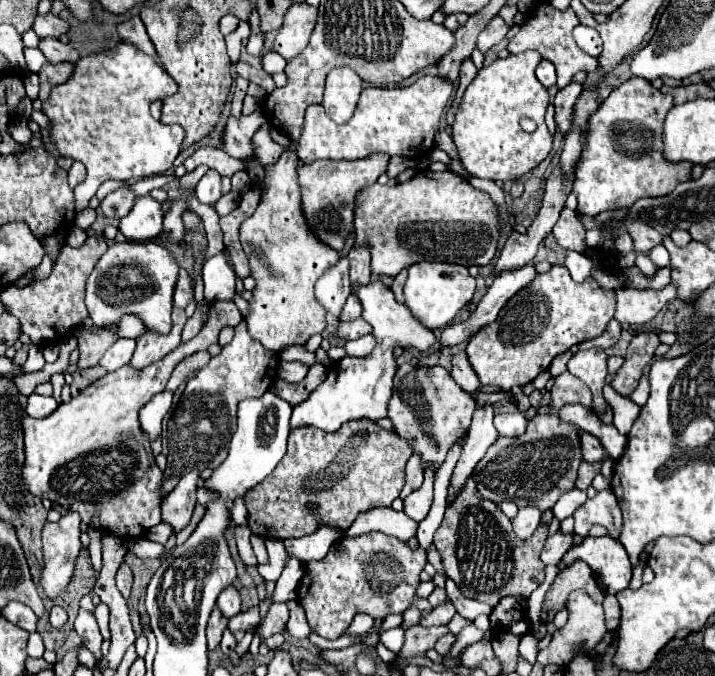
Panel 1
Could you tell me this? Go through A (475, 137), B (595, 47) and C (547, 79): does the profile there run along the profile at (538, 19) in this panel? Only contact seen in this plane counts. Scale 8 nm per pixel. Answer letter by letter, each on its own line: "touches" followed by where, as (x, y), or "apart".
A: touches (529, 49)
B: touches (579, 46)
C: touches (553, 66)

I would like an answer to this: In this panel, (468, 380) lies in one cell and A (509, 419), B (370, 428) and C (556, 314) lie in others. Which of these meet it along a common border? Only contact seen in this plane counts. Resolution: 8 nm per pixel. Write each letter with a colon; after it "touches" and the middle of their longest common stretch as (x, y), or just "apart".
A: apart
B: apart
C: touches (472, 368)

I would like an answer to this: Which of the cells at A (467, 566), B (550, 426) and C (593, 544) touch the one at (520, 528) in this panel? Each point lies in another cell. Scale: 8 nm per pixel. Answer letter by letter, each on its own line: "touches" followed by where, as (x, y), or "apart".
A: touches (518, 536)
B: touches (531, 506)
C: apart

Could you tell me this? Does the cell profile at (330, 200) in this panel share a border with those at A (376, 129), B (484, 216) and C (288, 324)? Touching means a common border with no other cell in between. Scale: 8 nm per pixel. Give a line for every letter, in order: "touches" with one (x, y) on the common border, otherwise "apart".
A: touches (346, 159)
B: touches (354, 204)
C: touches (304, 218)

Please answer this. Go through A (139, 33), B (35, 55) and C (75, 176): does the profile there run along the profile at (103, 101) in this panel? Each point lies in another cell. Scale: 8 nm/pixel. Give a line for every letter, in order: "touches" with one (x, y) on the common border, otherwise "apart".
A: touches (139, 48)
B: apart
C: touches (85, 170)

